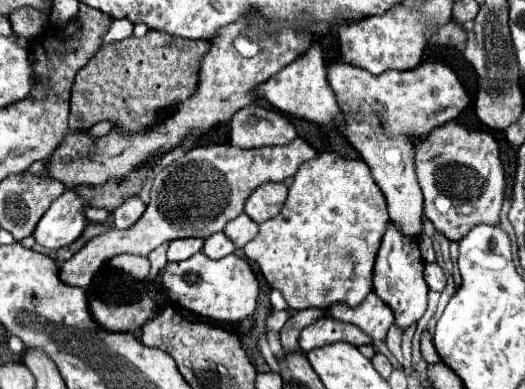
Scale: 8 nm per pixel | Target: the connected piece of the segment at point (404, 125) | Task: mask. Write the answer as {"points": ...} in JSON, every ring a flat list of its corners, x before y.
{"points":[[326,63,326,79,342,109,340,133,360,153,382,189,390,219,408,235,422,233,422,191,416,179,416,143,430,131,456,119,468,105,468,95,456,73,442,63,420,63,414,71,372,75,350,63]]}

